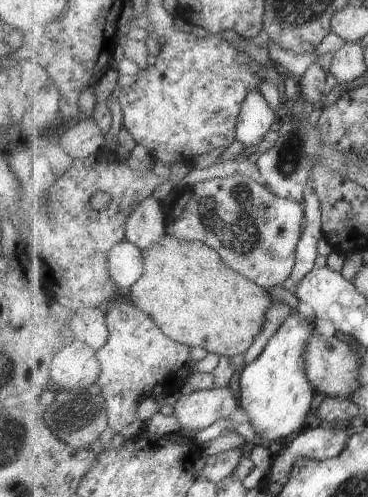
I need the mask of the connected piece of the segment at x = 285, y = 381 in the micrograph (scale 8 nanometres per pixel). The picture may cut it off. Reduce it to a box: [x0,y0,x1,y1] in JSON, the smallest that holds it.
[238,311,316,443]

